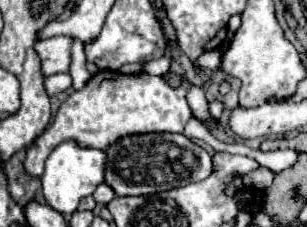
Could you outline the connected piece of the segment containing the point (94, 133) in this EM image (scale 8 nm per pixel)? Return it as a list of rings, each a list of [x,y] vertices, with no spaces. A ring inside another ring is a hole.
[[[104,70],[104,72],[98,72],[96,76],[90,78],[90,82],[82,88],[82,90],[74,90],[66,100],[64,104],[60,106],[50,130],[44,130],[38,140],[28,148],[26,152],[26,160],[24,160],[24,170],[26,174],[34,176],[34,178],[40,178],[42,172],[44,172],[44,160],[48,158],[48,154],[62,142],[66,140],[74,140],[80,148],[98,148],[98,150],[104,150],[108,148],[112,142],[116,142],[118,138],[122,136],[128,136],[128,134],[146,134],[146,132],[184,132],[184,126],[186,122],[192,118],[190,114],[190,108],[188,108],[188,102],[186,102],[186,92],[190,88],[190,82],[184,78],[182,80],[182,86],[178,88],[170,88],[162,76],[150,76],[150,74],[130,74],[130,76],[124,76],[120,72],[112,72],[112,70]]]

